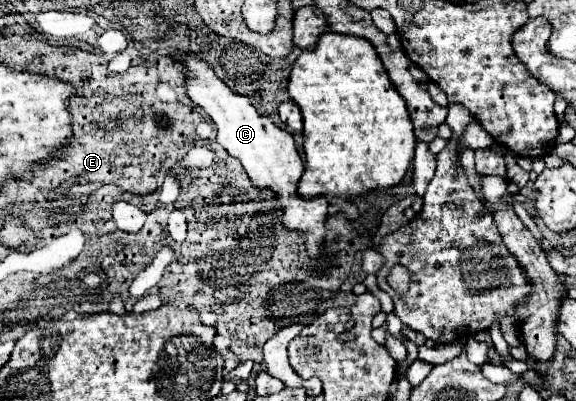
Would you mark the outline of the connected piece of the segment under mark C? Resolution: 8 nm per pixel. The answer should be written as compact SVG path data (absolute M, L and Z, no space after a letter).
M175 53L175 59L187 71L185 83L189 97L213 119L213 123L217 125L217 141L227 149L231 157L241 161L253 187L271 189L275 193L275 199L297 195L295 189L305 167L295 149L291 133L273 125L271 119L259 115L257 109L249 103L249 97L235 95L223 81L219 81L219 77L205 61L187 53Z

